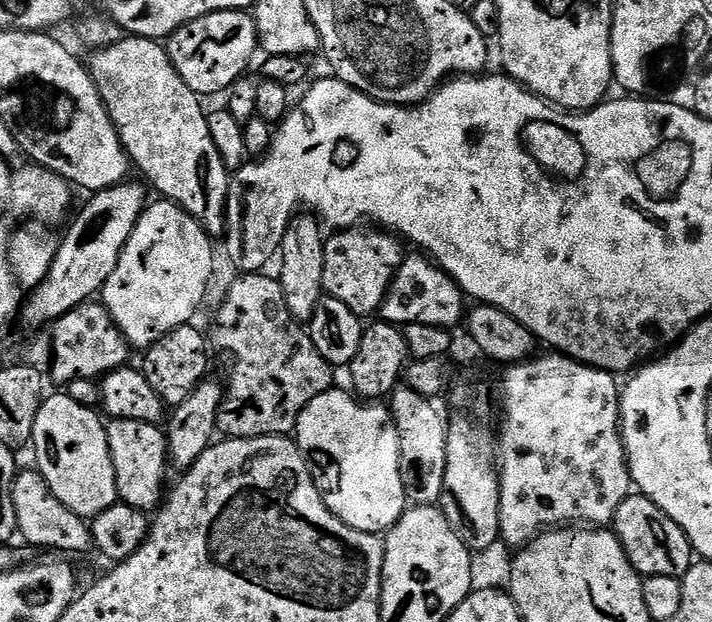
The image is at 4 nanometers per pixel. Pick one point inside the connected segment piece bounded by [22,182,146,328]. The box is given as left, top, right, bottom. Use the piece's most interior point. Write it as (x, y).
(89, 252)

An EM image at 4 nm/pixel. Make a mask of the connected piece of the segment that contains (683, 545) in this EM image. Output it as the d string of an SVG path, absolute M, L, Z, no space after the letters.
M630 494L618 506L610 525L616 533L622 550L626 550L626 558L630 558L630 566L634 566L641 578L657 576L658 578L674 578L680 580L692 569L694 553L692 544L686 538L682 526L674 522L650 498L639 494Z

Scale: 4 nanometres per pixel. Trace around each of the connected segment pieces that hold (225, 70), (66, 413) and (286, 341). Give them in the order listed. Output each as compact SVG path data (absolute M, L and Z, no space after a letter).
M247 11L215 12L183 24L166 41L168 57L174 70L182 74L182 82L190 86L197 96L207 98L227 93L237 79L248 72L252 55L258 52L256 21Z
M49 395L40 405L30 441L30 448L36 451L35 467L52 493L70 511L85 518L110 510L120 500L114 462L110 458L108 429L101 413L96 412L72 396Z
M268 274L237 275L237 280L229 286L224 296L224 305L216 312L216 321L210 331L211 343L232 355L232 373L226 379L216 427L221 433L224 432L225 437L234 440L295 433L302 410L306 410L306 406L310 406L318 394L328 391L334 384L333 365L328 364L322 354L318 354L318 346L314 346L305 325L290 314L279 279L272 277L271 280L264 275Z

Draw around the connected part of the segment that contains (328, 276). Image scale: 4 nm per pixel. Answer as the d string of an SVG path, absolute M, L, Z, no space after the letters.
M357 226L329 235L324 242L322 270L325 293L350 306L352 313L358 317L375 317L404 260L406 248L403 247L405 245L393 233L373 230L368 226Z

